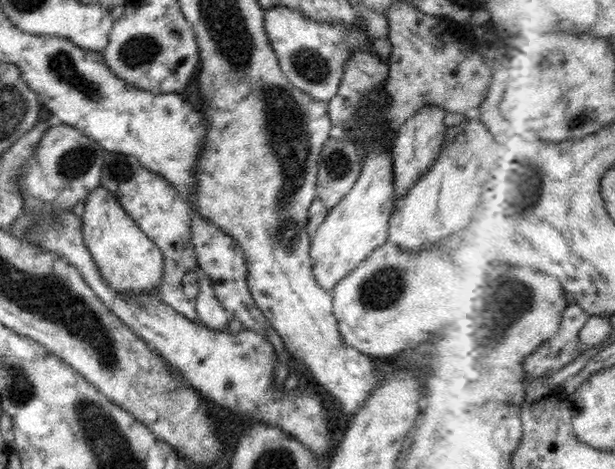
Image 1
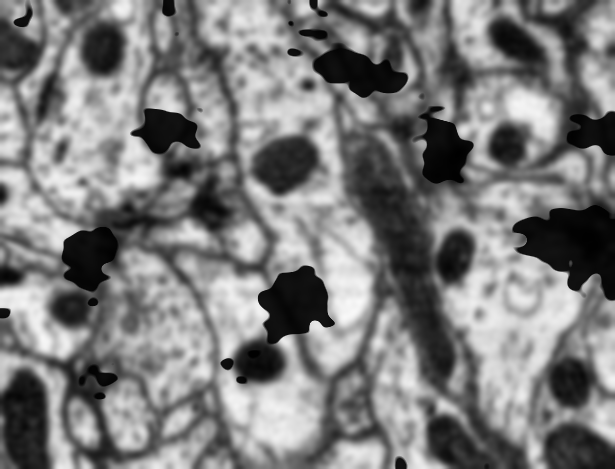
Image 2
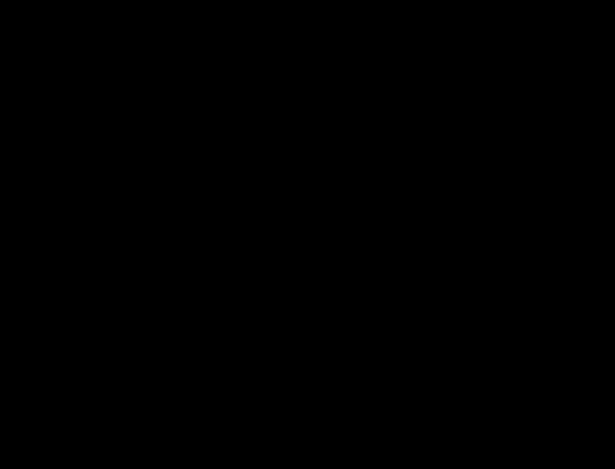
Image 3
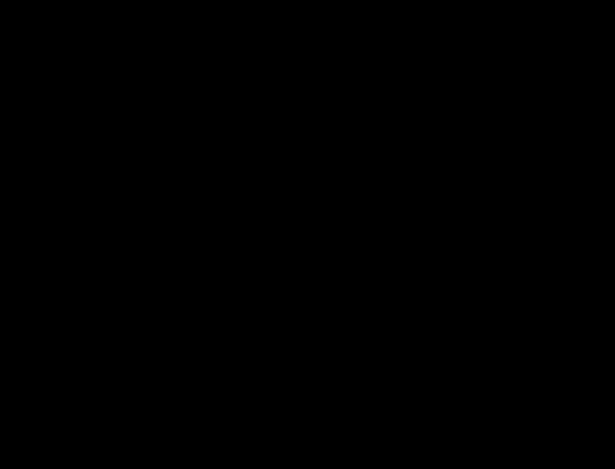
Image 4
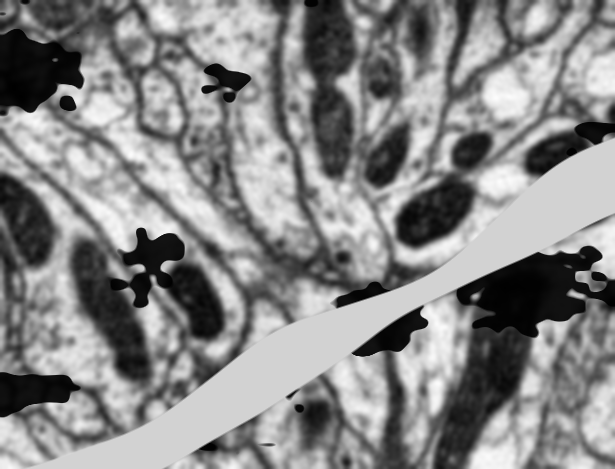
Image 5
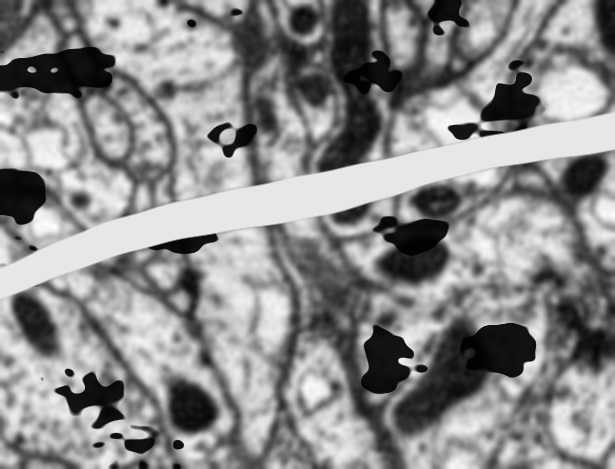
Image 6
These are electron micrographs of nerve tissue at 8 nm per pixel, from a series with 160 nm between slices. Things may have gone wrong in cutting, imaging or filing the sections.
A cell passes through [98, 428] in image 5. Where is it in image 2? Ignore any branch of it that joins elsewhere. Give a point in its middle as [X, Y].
[126, 418]

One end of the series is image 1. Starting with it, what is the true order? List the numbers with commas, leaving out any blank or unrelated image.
1, 5, 6, 2

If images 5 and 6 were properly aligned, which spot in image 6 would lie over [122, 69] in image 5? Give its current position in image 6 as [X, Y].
[60, 104]

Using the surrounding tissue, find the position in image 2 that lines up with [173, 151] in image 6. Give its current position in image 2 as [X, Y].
[234, 145]

